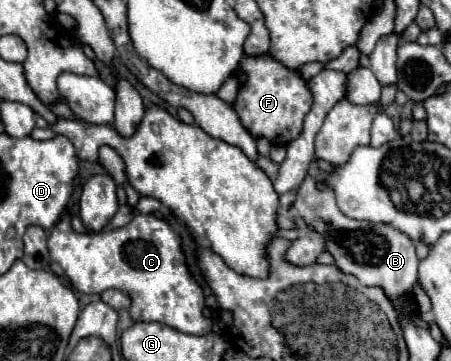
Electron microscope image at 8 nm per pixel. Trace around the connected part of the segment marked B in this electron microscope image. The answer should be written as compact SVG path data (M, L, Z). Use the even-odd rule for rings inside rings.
M306 176L306 180L298 188L298 198L294 202L300 216L306 220L308 226L318 230L326 238L326 248L336 258L336 266L346 272L354 274L364 286L382 286L386 296L390 296L398 308L398 296L406 294L418 282L418 256L414 250L414 242L392 228L390 224L372 224L360 222L354 218L344 216L334 200L334 192L330 188L318 190L316 180Z

